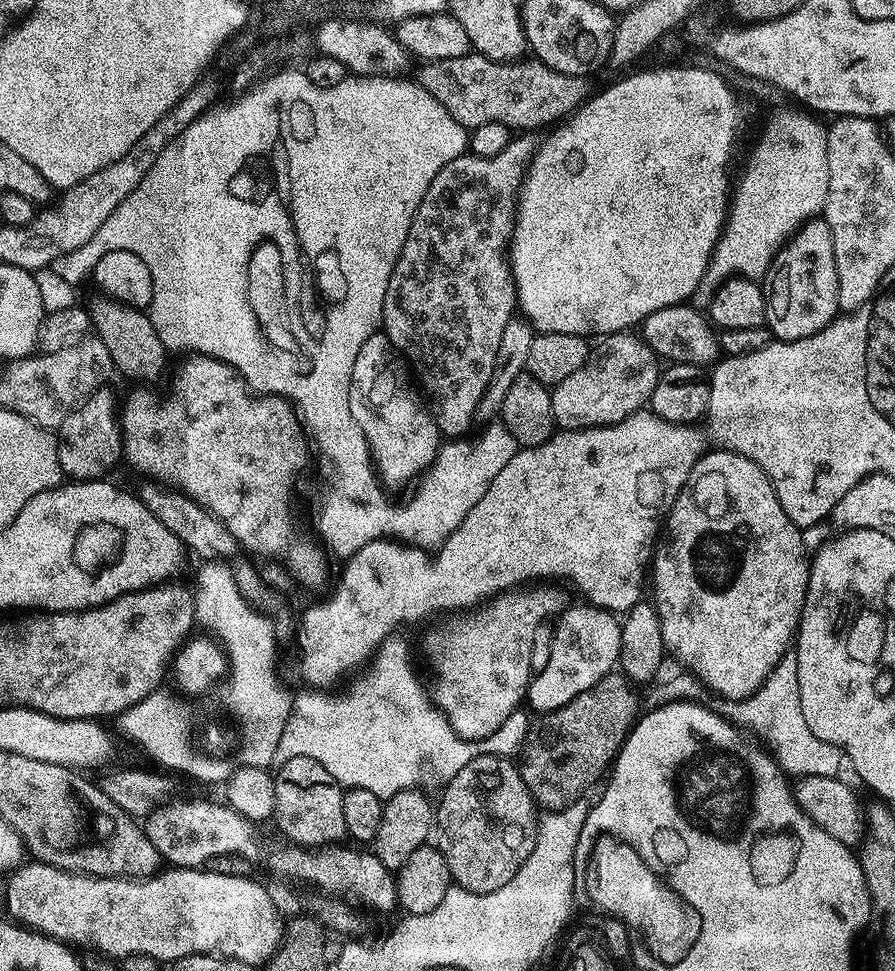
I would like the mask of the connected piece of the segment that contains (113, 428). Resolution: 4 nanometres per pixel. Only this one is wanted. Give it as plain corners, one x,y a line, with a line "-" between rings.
108,386
97,388
96,392
85,398
60,424
58,429
58,458
60,459
61,473
76,482
105,479
109,475
107,472
119,460
122,460
122,424
118,419
116,396
108,389

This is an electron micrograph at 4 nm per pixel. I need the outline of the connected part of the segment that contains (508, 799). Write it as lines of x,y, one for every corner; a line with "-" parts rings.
477,754
470,762
466,762
466,766
462,766
462,770
458,770
458,774
454,774
454,778
443,785
441,792
444,793
440,796
440,804
438,800
434,808
434,828
438,836
440,832
438,847
444,853
455,887
485,896
506,886
506,882
518,874
526,858
530,858
536,845
538,827
538,805
522,782
519,767
503,756

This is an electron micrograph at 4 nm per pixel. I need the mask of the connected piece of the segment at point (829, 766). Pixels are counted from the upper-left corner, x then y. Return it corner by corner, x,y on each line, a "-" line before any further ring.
795,655
781,656
780,661
772,667
771,674
765,678
763,684
751,696
745,696
743,700
733,703
730,708
732,709
727,709
726,712
728,719
738,726
743,726
753,737
763,741
770,749
772,757
779,764
780,769
789,777
830,778
841,775
842,753
840,748
830,742
822,742
814,734
814,730
810,730
810,726
806,726
806,718
802,714
802,698
798,694
798,662

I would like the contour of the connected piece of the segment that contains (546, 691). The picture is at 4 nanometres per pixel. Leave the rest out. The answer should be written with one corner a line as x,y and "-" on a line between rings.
565,607
559,613
560,621
552,636
552,648
547,649
548,665
539,669
528,685
526,704
529,704
527,707
533,713
553,712
555,708
566,706
570,698
582,694
582,690
590,690
603,676
617,667
620,658
621,621
605,609
583,607

